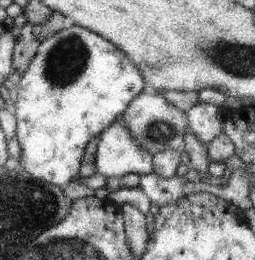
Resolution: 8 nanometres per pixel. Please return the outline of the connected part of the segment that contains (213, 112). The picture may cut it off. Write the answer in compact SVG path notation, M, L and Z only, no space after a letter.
M198 103L185 111L188 129L206 145L223 133L223 123L218 120L220 109L220 106L212 103Z

